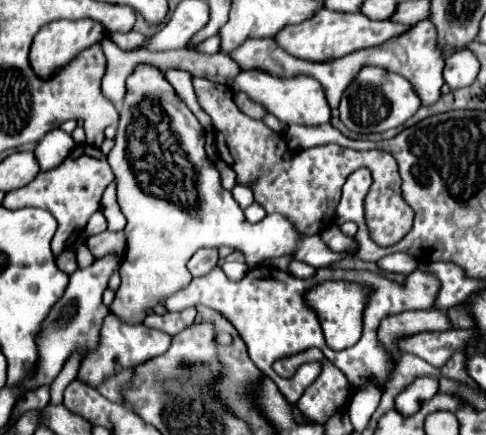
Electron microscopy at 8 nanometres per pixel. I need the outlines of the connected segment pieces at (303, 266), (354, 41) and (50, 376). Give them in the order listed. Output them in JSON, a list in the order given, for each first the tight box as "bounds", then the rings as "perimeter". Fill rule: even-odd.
[{"bounds":[288,260,316,278],"perimeter":[[[292,260],[290,266],[288,266],[288,272],[294,274],[296,278],[310,278],[310,276],[316,272],[316,268],[308,266],[306,262],[296,262],[296,260]]]},{"bounds":[276,8,410,62],"perimeter":[[[322,8],[314,18],[296,24],[296,26],[286,26],[282,32],[276,34],[276,42],[292,56],[308,60],[308,62],[328,62],[336,60],[340,56],[364,50],[364,48],[378,48],[380,44],[402,36],[408,32],[410,26],[406,24],[396,24],[392,20],[368,20],[364,14],[342,14],[342,12],[332,12]]]},{"bounds":[22,254,122,390],"perimeter":[[[122,254],[116,256],[102,256],[98,258],[90,268],[84,270],[76,270],[70,276],[70,284],[64,292],[64,296],[60,298],[60,302],[52,308],[50,316],[44,320],[42,332],[38,336],[38,350],[40,350],[40,360],[38,360],[38,372],[34,376],[30,376],[28,380],[22,382],[22,386],[26,390],[34,390],[42,384],[50,384],[58,372],[62,370],[64,362],[68,360],[68,356],[74,350],[80,350],[84,356],[88,352],[92,352],[96,348],[96,340],[100,336],[100,326],[104,316],[110,312],[104,304],[102,304],[102,292],[108,286],[108,280],[112,276],[112,272],[116,268],[120,268],[122,262]]]}]

